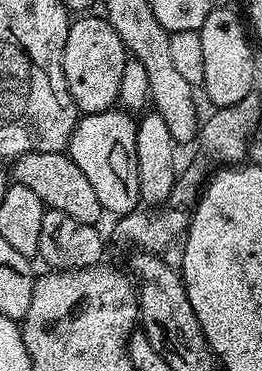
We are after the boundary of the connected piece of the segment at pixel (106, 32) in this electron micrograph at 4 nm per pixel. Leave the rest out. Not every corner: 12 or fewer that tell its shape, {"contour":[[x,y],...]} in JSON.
{"contour":[[105,16],[71,20],[64,79],[83,114],[115,108],[128,50]]}

